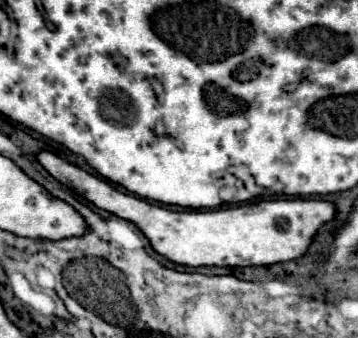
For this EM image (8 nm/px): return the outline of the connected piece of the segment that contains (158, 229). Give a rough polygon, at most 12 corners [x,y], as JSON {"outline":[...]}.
{"outline":[[38,151],[56,181],[134,223],[176,265],[306,253],[332,203],[172,211]]}

